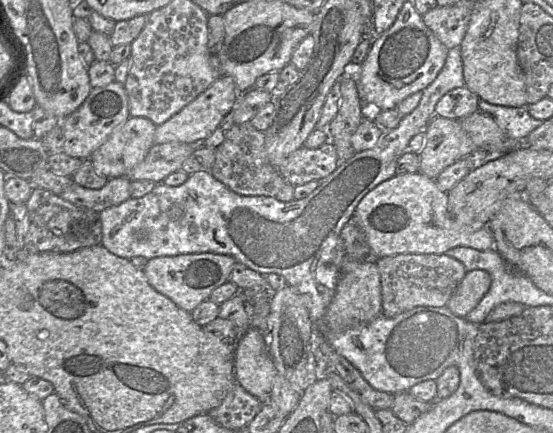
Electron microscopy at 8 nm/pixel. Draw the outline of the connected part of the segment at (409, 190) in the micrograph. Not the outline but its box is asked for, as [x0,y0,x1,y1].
[353,172,495,258]

